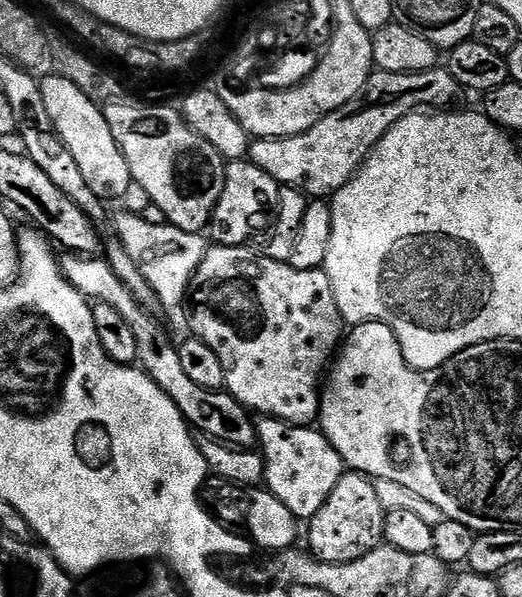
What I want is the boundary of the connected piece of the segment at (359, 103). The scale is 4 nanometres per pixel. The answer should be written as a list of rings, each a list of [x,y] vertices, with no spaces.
[[[446,67],[416,73],[376,71],[345,107],[337,107],[337,111],[325,115],[321,123],[309,127],[309,131],[292,137],[252,140],[249,159],[281,187],[299,189],[311,199],[327,199],[355,177],[356,171],[367,162],[367,156],[398,121],[424,107],[450,110],[459,93],[461,87]]]

